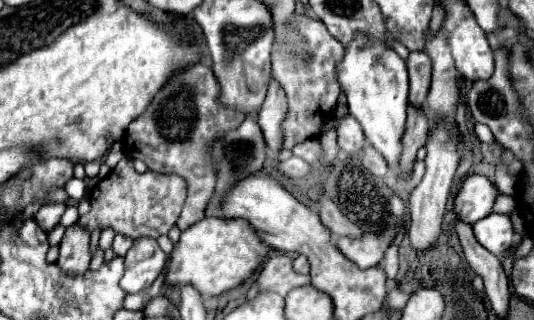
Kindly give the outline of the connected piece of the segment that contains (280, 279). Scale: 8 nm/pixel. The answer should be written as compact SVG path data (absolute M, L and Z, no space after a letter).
M276 254L272 260L266 260L260 276L258 276L258 292L274 292L286 296L292 288L310 284L310 276L296 274L292 270L292 258L286 254Z

